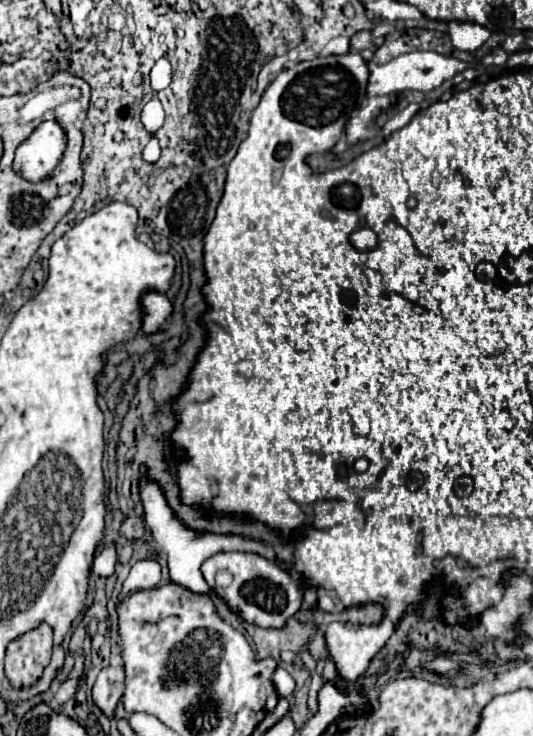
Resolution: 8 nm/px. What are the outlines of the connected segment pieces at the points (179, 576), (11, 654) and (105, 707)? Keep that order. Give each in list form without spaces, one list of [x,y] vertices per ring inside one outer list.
[[[148,480],[142,482],[142,502],[144,502],[144,514],[146,514],[146,524],[150,526],[152,530],[152,536],[156,540],[156,544],[166,552],[168,556],[168,566],[170,566],[170,578],[174,584],[180,584],[192,592],[198,592],[198,594],[208,594],[210,588],[206,584],[206,580],[202,578],[202,572],[200,572],[200,566],[204,560],[208,560],[210,556],[218,554],[218,552],[228,552],[228,550],[244,550],[244,552],[258,552],[270,560],[274,560],[274,550],[260,544],[260,542],[254,542],[254,540],[246,540],[246,538],[240,538],[240,536],[216,536],[216,534],[196,534],[192,530],[188,530],[186,526],[182,526],[172,510],[166,506],[166,500],[160,492],[160,488]]]
[[[47,624],[10,642],[6,652],[6,676],[12,688],[20,690],[36,684],[42,670],[50,664],[52,647],[53,631]]]
[[[104,668],[92,688],[92,700],[110,720],[116,716],[116,706],[124,696],[124,674],[120,668]]]

